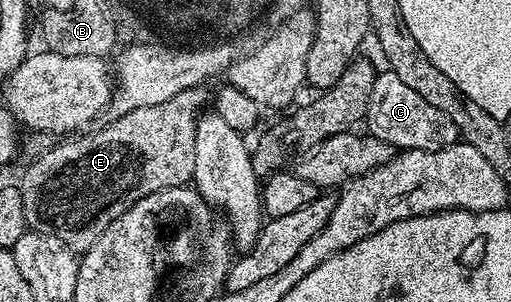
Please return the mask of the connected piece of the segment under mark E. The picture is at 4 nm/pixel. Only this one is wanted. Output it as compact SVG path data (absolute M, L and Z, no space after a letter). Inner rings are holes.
M203 87L186 89L173 95L173 99L165 99L165 103L137 107L137 111L108 120L108 125L101 126L96 133L84 132L60 140L63 141L60 145L41 154L24 171L23 182L17 185L28 226L42 227L72 251L86 251L103 234L105 227L109 227L109 223L125 215L125 211L129 211L129 207L138 200L145 199L145 195L188 184L194 175L195 123L209 101L209 93L207 97L205 90Z

